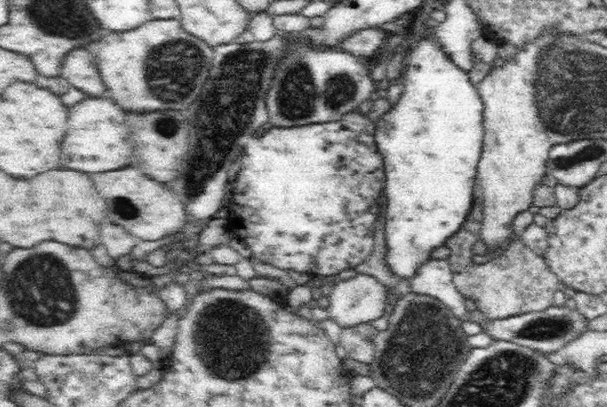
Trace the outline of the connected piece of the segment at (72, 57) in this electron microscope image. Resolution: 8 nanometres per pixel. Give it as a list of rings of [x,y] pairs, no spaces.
[[[78,48],[71,50],[62,60],[60,75],[73,87],[98,96],[104,90],[104,86],[95,61],[90,60],[88,56],[92,54],[80,54]]]

